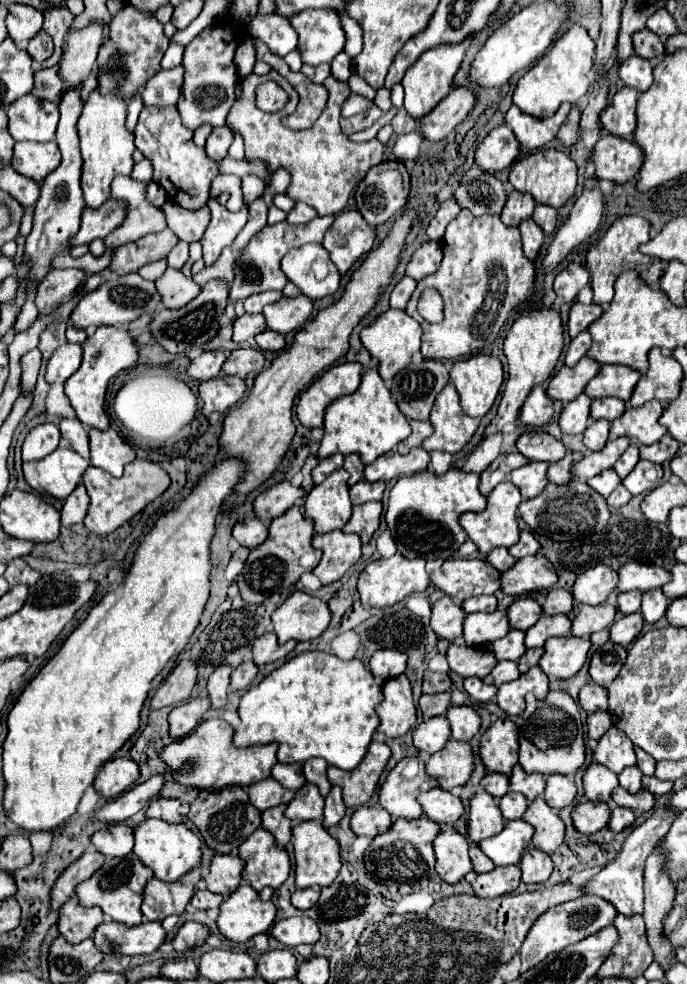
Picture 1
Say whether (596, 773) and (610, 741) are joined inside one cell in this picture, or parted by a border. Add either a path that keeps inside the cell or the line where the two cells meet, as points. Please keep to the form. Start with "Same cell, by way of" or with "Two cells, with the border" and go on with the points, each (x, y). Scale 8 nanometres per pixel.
Two cells, with the border (594, 761), (597, 762), (597, 764), (603, 764), (603, 766), (609, 768), (611, 772), (614, 772), (616, 775), (618, 775)

